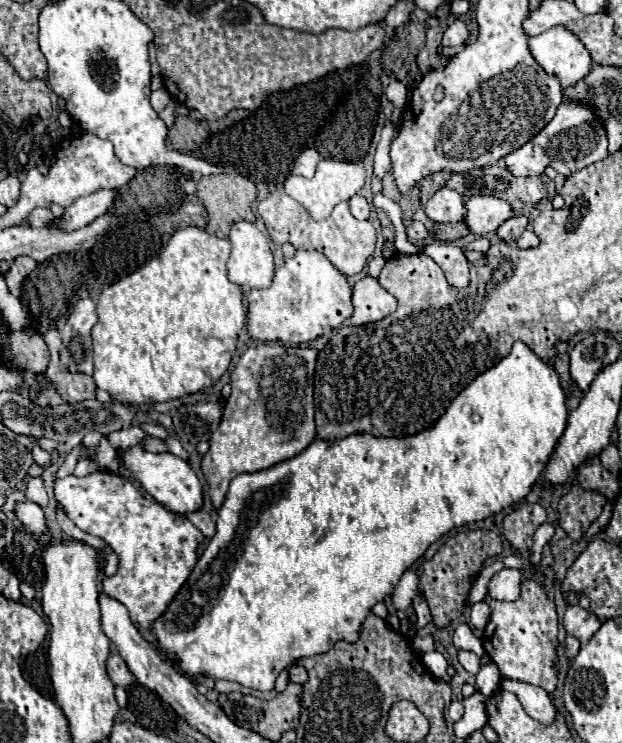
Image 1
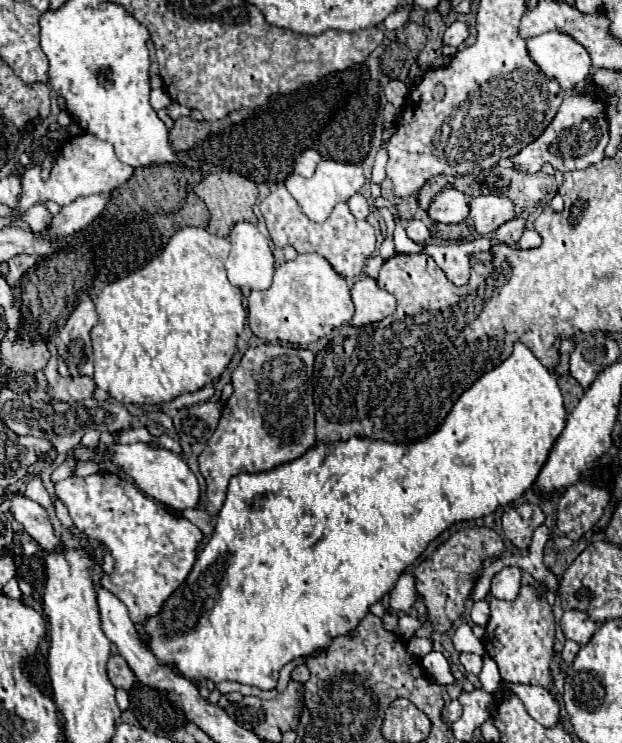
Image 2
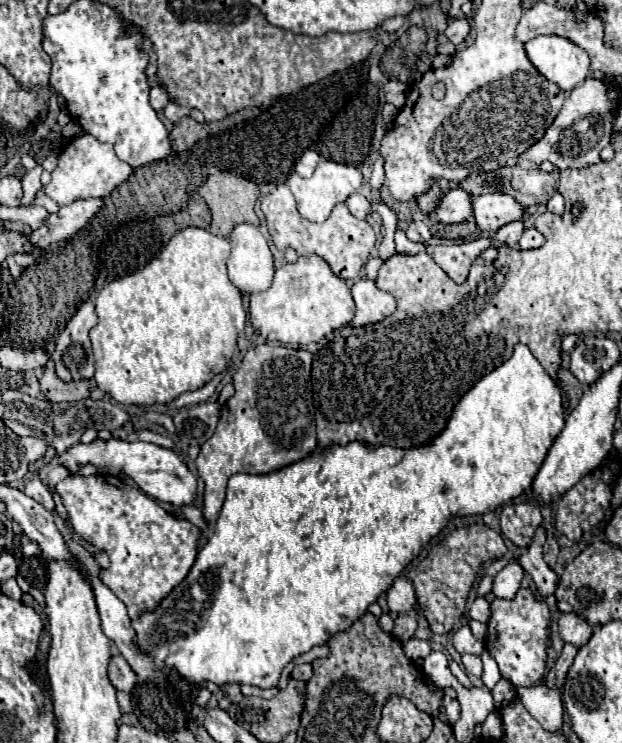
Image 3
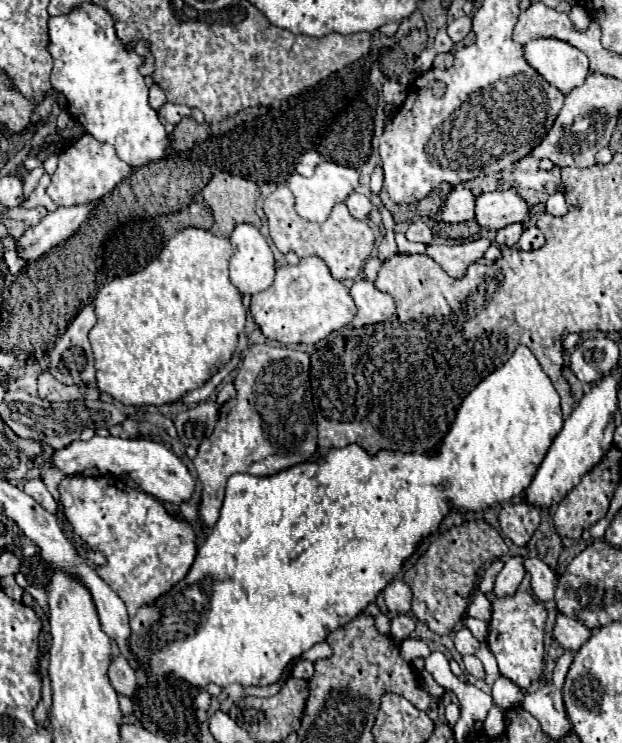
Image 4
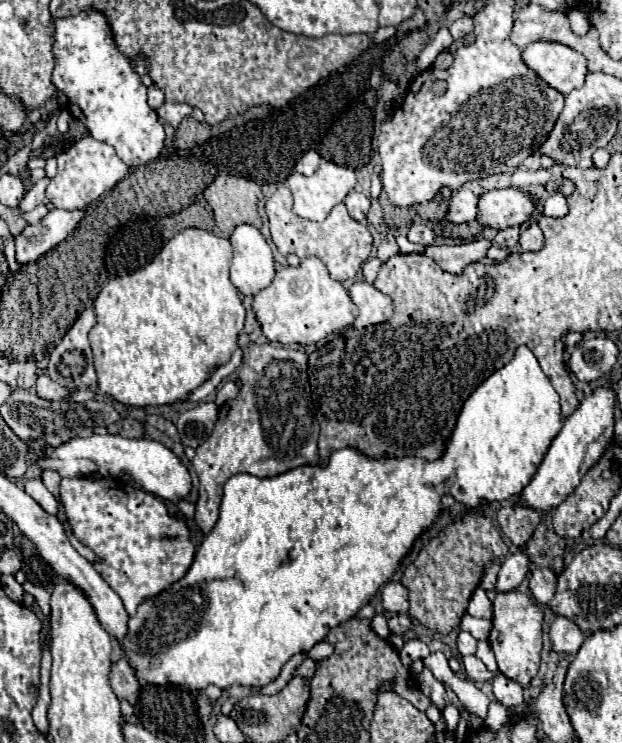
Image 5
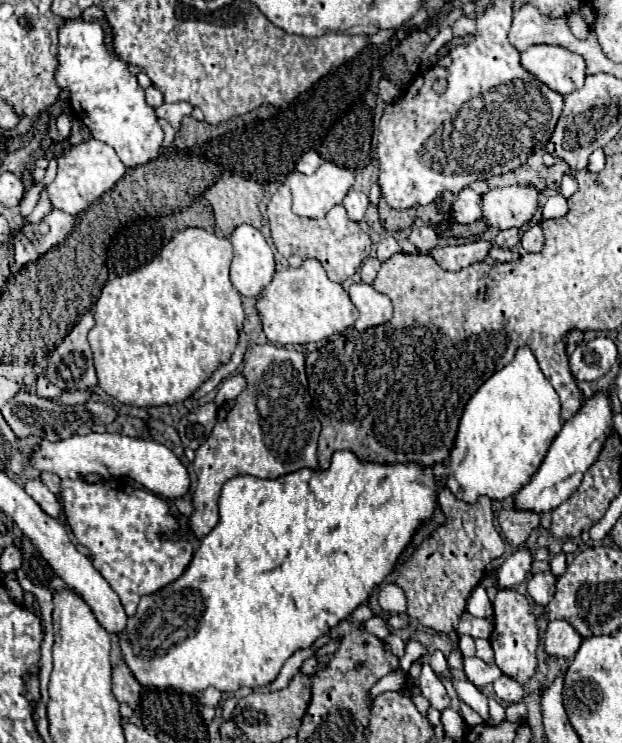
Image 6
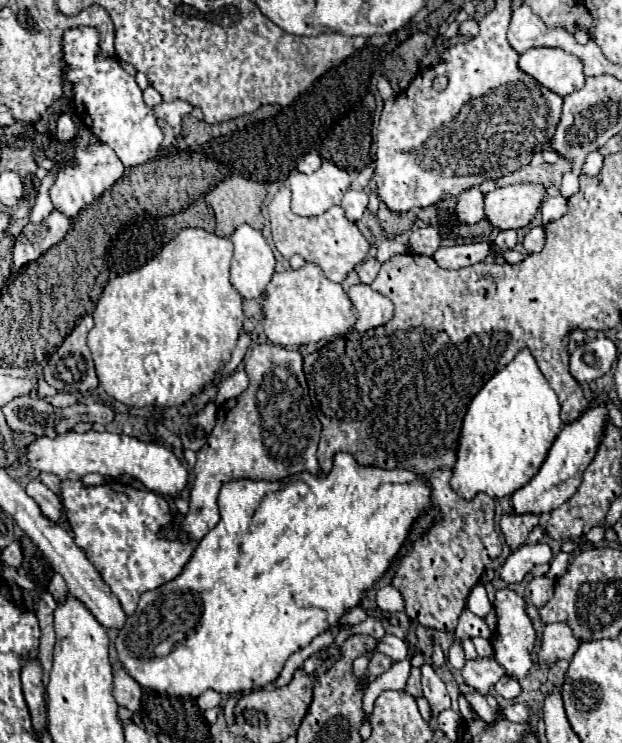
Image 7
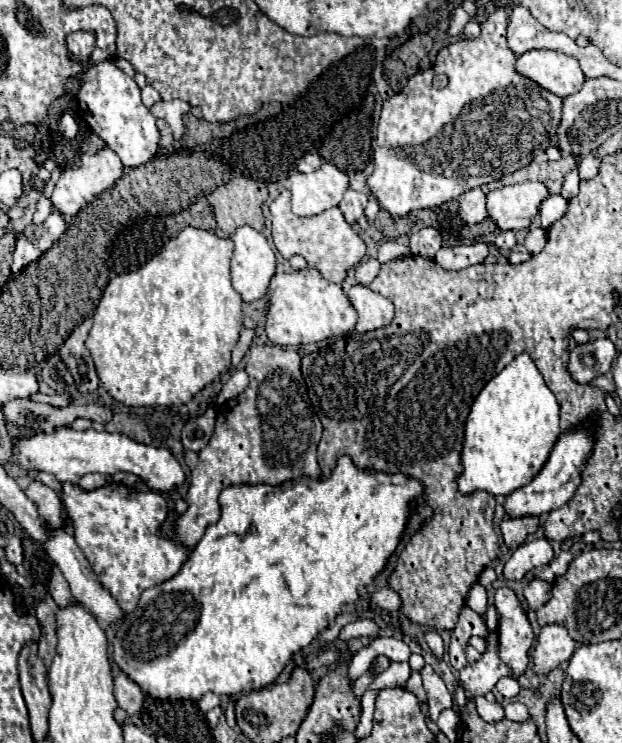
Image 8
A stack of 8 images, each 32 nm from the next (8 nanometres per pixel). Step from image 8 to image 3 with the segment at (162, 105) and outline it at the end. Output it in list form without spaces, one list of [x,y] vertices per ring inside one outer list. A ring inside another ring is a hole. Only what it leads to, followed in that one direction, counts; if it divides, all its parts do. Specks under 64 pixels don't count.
[[[168,102],[162,112],[164,112],[164,116],[166,116],[172,124],[176,124],[180,118],[184,118],[184,116],[190,114],[190,110],[188,110],[186,106],[178,106],[178,104],[174,104],[174,102]]]

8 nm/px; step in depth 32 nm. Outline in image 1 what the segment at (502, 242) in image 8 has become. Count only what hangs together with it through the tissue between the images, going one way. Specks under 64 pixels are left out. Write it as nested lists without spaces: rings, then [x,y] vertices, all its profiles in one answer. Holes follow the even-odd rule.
[[[514,216],[514,218],[506,220],[506,222],[496,230],[496,236],[498,236],[500,240],[504,240],[504,242],[516,242],[516,240],[522,236],[522,232],[526,230],[526,226],[528,226],[528,218],[526,218],[526,216]]]

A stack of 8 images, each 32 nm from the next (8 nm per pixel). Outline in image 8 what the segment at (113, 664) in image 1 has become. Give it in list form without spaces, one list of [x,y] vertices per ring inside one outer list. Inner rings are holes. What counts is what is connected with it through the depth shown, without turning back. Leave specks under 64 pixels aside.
[[[120,672],[114,678],[114,696],[116,696],[118,706],[122,710],[126,710],[130,716],[140,714],[142,704],[144,704],[144,694],[142,694],[140,686],[134,684],[124,672]]]

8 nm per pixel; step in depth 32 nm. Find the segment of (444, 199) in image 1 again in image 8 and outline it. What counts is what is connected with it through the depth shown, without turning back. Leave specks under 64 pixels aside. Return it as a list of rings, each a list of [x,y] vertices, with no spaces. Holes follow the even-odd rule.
[[[480,188],[468,190],[458,198],[460,204],[460,218],[466,224],[478,224],[482,220],[488,218],[488,210],[486,210],[486,194]]]

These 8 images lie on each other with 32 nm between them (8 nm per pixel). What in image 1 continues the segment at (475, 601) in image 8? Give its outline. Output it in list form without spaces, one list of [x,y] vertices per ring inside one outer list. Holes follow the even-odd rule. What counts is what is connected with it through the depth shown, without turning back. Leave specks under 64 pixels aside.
[[[476,602],[472,604],[472,610],[470,610],[470,622],[474,628],[484,628],[490,620],[490,608],[486,602]]]

